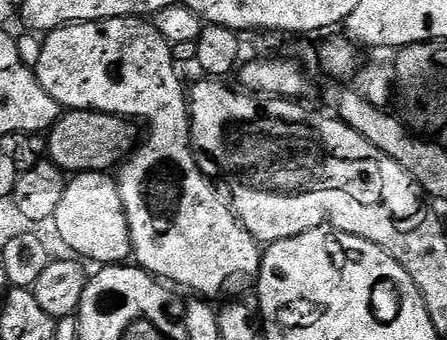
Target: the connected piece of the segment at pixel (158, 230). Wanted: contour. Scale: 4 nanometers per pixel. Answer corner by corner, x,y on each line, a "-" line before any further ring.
142,16
75,22
45,35
36,73
44,92
48,92
48,96
66,110
97,110
99,114
117,114
127,120
146,122
140,145
121,163
116,174
120,200
126,209
130,229
133,261
159,280
175,287
187,286
198,293
195,295
214,300
229,282
237,278
257,279
264,250
258,239
251,236
224,199
214,191
214,183
202,175
196,164
190,147
188,90
178,79
179,67
170,48
170,43
160,36
153,21

